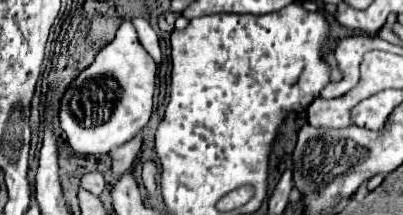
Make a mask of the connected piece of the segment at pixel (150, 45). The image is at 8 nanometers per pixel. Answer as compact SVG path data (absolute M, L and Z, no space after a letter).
M136 17L132 19L136 31L138 31L138 37L140 37L140 43L144 45L144 49L150 53L150 57L160 65L160 59L162 59L162 53L160 53L160 43L158 43L158 35L156 31L150 27L150 23L142 17Z

